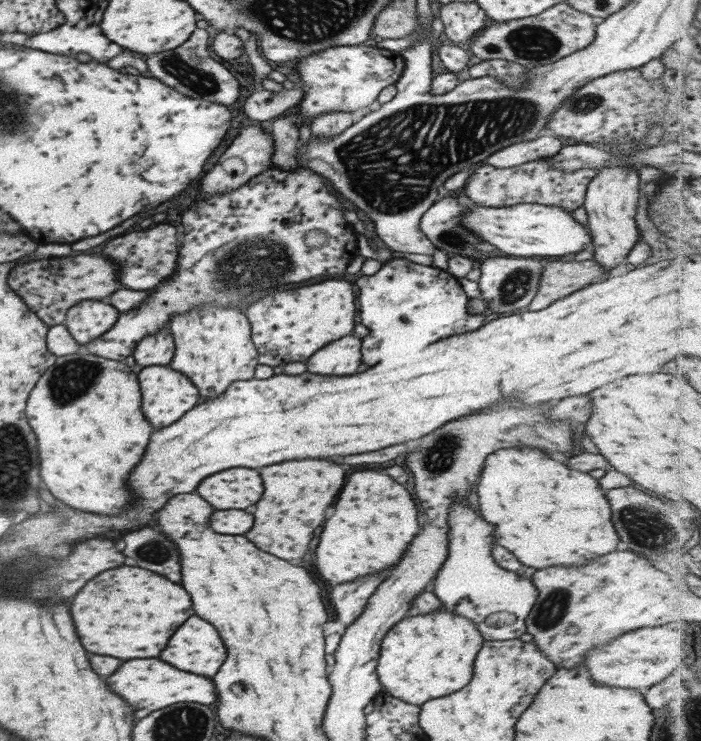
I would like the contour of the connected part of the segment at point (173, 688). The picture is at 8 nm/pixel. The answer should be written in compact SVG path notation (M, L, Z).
M147 658L127 660L111 676L105 678L105 684L115 696L123 698L133 708L133 722L147 716L149 712L177 704L177 702L191 702L207 706L216 701L213 686L207 678L179 672L171 668L169 664L163 664L157 658L155 660L147 660Z

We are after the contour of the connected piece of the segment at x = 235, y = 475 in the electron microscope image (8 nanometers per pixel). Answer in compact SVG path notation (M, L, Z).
M227 468L223 472L215 472L215 476L207 476L199 482L195 492L213 508L243 510L257 502L261 490L261 478L255 470Z

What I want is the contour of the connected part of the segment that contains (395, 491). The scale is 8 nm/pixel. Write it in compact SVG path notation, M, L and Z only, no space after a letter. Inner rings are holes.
M365 470L353 472L333 504L333 514L325 520L315 548L315 570L331 587L379 575L397 565L403 550L419 531L415 506L409 492L391 478Z

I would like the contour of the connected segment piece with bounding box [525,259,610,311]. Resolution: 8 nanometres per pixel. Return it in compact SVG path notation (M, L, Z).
M593 259L551 261L549 264L543 264L537 292L525 310L535 311L545 308L561 296L567 296L591 282L597 282L605 272L610 273L610 270L601 268Z

